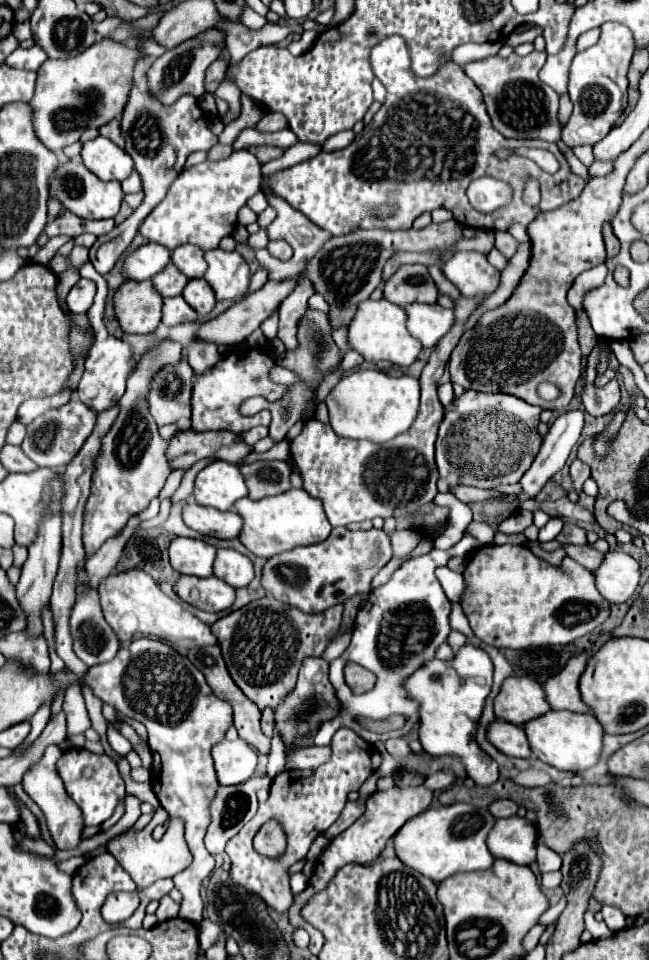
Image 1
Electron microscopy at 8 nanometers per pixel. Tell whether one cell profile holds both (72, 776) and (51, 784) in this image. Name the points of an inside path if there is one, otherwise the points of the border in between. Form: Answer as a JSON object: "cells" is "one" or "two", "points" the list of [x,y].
{"cells":"two","points":[[64,752],[56,763],[58,775],[62,778],[64,787],[67,789],[72,801],[82,810],[85,826]]}

